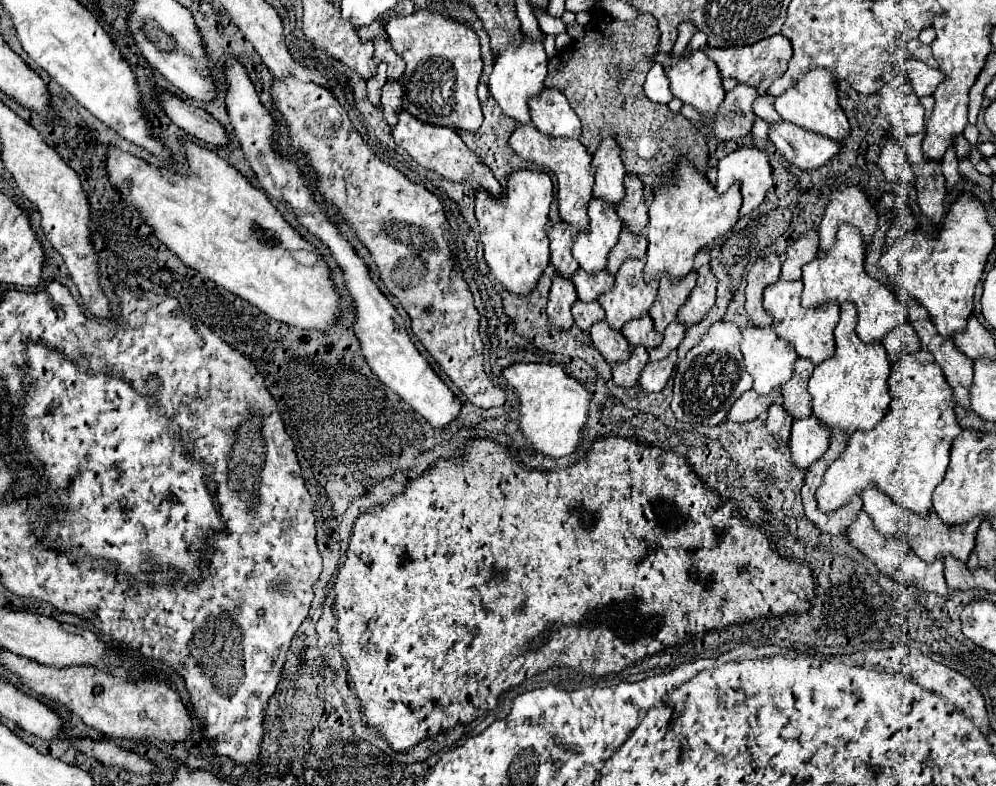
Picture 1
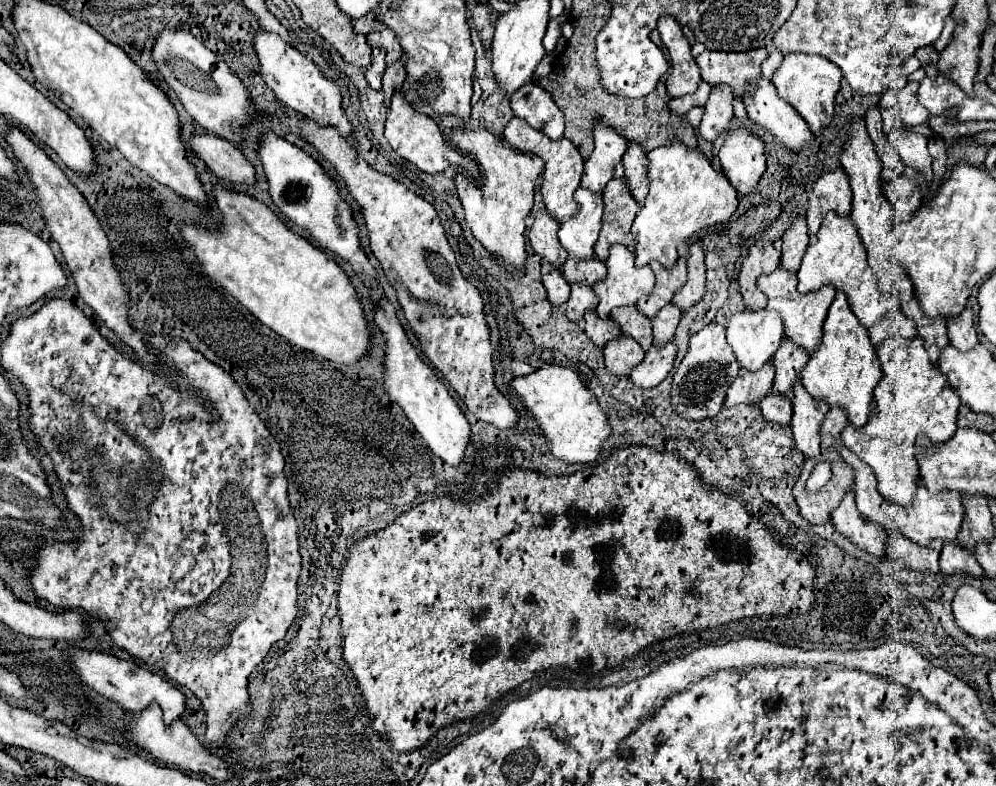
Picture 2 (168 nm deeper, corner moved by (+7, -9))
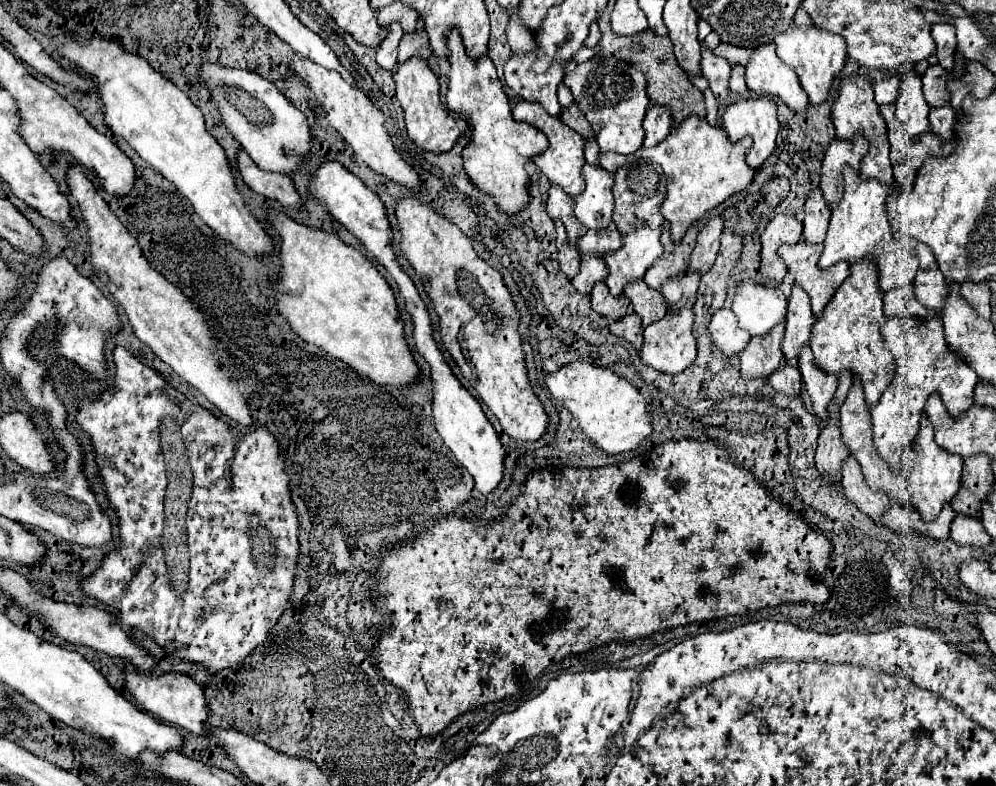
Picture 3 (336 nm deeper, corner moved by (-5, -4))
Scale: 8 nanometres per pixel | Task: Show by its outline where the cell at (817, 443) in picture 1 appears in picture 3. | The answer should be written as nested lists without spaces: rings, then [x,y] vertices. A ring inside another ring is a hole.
[[[805,346],[799,354],[799,370],[803,376],[803,386],[813,402],[813,412],[819,420],[827,420],[829,412],[827,406],[837,390],[837,376],[823,372],[813,358],[813,352],[809,346]]]

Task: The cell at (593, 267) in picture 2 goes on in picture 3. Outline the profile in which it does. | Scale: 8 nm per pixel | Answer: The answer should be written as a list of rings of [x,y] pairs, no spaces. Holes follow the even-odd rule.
[[[615,226],[607,228],[607,230],[589,230],[579,242],[577,242],[577,250],[579,254],[599,254],[599,258],[605,258],[607,254],[619,250],[623,238],[617,232]]]

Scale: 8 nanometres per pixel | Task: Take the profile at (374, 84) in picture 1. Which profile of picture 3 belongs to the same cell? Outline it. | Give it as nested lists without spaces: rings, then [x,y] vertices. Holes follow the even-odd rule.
[[[397,22],[391,24],[387,38],[381,42],[381,46],[377,50],[377,64],[383,70],[395,70],[397,68],[397,46],[399,46],[401,36],[403,36],[401,26]]]

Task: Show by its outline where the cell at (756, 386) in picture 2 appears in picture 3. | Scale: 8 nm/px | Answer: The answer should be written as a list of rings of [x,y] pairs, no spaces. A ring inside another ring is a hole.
[[[781,324],[781,326],[775,326],[763,338],[751,338],[751,342],[745,346],[745,350],[739,356],[743,378],[747,378],[747,380],[769,378],[771,372],[775,372],[781,366],[783,330],[785,330],[785,326]]]

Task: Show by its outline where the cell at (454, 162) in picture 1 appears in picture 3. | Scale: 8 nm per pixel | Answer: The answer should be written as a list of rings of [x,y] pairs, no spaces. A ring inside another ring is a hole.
[[[411,58],[397,66],[393,78],[397,84],[397,100],[405,110],[405,128],[409,140],[431,154],[449,152],[459,138],[459,128],[455,120],[443,110],[443,104],[439,100],[439,82],[427,62],[421,58]]]

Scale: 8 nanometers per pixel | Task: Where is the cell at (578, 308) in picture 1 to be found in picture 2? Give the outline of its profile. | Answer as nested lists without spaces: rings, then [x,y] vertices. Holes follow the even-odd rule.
[[[571,283],[571,295],[569,301],[565,303],[565,315],[575,323],[579,323],[583,319],[583,311],[595,307],[597,307],[597,295],[593,293],[593,289],[581,283]]]

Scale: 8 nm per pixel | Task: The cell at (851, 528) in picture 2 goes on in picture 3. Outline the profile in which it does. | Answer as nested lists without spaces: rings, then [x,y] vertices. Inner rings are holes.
[[[849,456],[843,466],[841,486],[845,488],[845,494],[855,504],[855,508],[859,508],[863,514],[867,514],[875,524],[881,524],[883,510],[887,510],[887,506],[891,506],[891,502],[885,494],[877,494],[877,492],[869,490],[869,486],[865,484],[861,466],[857,464],[857,460],[853,456]]]

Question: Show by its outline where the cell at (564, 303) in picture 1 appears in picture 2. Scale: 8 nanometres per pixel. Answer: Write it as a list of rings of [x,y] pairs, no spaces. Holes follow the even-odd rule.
[[[541,259],[541,273],[549,301],[555,305],[563,305],[569,295],[569,283],[565,281],[561,269],[555,269],[547,259]]]

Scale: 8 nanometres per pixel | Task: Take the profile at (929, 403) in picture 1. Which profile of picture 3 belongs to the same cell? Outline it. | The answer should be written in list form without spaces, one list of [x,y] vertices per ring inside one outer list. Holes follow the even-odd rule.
[[[891,318],[883,324],[881,334],[885,338],[887,350],[895,358],[897,370],[895,378],[881,394],[879,404],[871,408],[873,446],[877,454],[891,466],[891,470],[897,472],[901,466],[901,454],[905,454],[911,442],[917,438],[927,398],[937,392],[945,404],[945,410],[959,418],[973,406],[977,374],[947,348],[939,318]]]

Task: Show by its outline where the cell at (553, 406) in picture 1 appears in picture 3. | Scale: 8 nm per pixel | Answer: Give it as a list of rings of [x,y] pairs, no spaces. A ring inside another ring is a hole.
[[[581,360],[569,362],[557,372],[547,374],[545,386],[551,392],[551,398],[575,416],[581,432],[591,440],[591,444],[605,454],[629,452],[651,434],[651,416],[647,410],[649,402],[635,386],[607,368],[597,368]]]

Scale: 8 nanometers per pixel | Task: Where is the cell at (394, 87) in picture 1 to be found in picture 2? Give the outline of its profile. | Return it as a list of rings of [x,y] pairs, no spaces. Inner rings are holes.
[[[403,59],[395,61],[393,65],[389,65],[389,67],[385,69],[385,73],[383,73],[383,95],[385,95],[385,105],[387,105],[387,101],[391,99],[391,95],[393,95],[397,89],[401,89],[401,85],[403,85],[403,81],[405,81],[405,75],[407,75],[407,71],[405,71]]]

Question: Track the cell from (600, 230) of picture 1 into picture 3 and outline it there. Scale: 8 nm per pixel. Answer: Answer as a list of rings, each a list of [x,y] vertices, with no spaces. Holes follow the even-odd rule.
[[[585,164],[583,178],[587,188],[575,196],[575,216],[589,230],[605,230],[613,222],[613,174]]]

